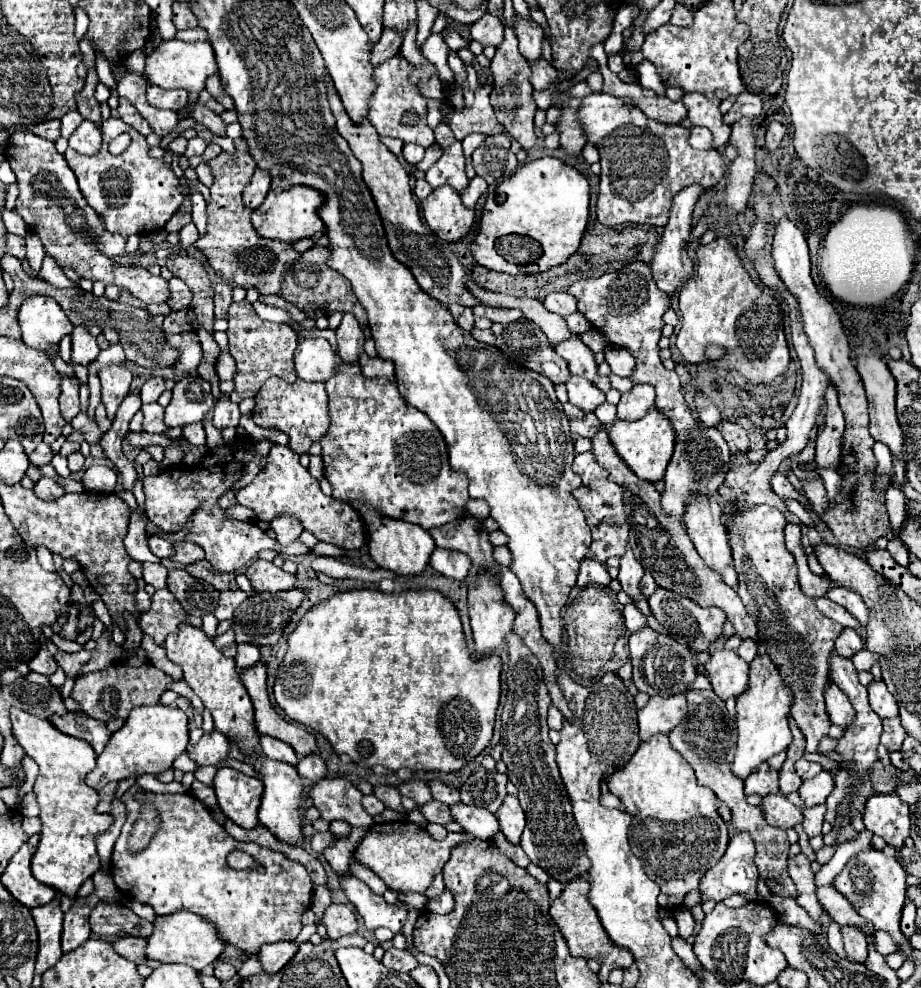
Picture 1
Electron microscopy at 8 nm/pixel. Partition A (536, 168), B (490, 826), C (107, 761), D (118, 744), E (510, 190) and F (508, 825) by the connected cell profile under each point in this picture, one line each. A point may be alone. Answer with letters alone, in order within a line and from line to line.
A E
B
C D
F

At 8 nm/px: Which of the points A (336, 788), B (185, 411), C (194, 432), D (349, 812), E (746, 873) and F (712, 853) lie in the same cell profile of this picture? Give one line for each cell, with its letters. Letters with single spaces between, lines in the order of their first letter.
A D
B
C
E
F

